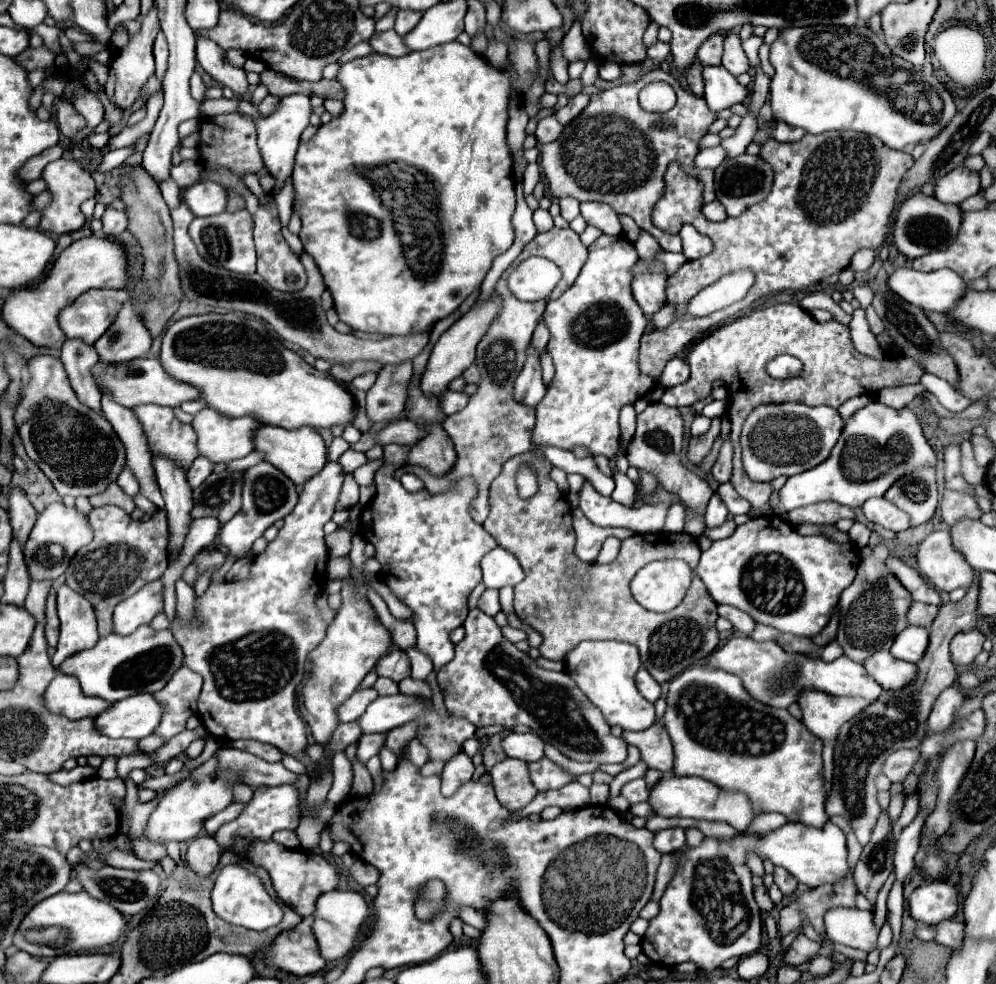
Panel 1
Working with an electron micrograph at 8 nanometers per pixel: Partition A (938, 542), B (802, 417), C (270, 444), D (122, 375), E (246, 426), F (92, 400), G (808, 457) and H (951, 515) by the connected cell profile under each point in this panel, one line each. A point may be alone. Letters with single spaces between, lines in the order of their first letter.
A
B G
C
D
E
F
H

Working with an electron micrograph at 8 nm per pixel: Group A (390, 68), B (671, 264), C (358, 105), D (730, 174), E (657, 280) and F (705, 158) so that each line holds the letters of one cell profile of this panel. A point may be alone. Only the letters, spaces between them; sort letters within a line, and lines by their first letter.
A C
B
D
E
F

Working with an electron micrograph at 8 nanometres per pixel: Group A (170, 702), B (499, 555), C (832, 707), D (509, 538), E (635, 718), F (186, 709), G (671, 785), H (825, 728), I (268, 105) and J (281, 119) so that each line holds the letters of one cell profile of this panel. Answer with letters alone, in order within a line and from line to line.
A F
B
C H
D
E
G
I
J

